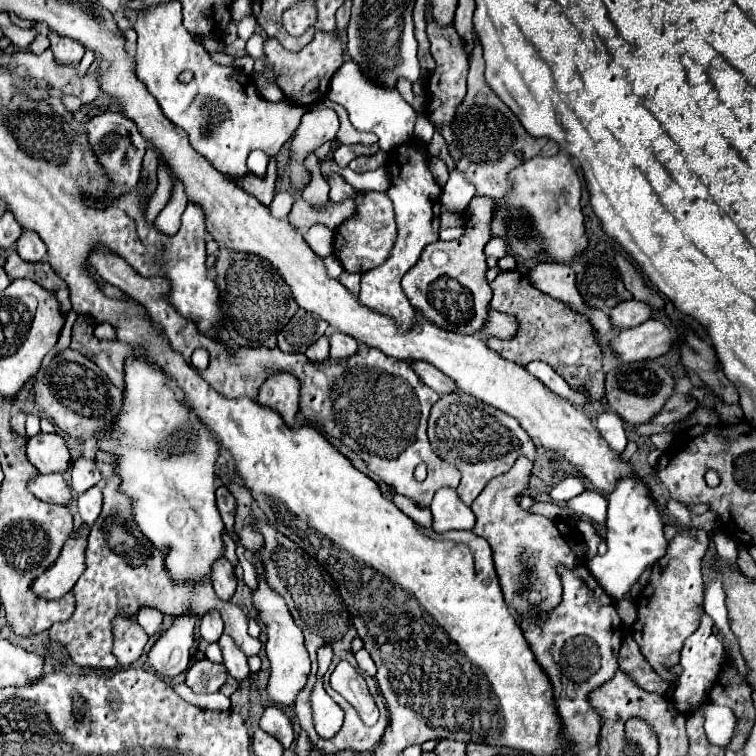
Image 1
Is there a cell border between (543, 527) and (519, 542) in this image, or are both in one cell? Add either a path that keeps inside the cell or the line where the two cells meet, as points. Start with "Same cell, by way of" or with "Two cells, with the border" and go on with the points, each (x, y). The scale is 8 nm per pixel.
Same cell, by way of (528, 528)

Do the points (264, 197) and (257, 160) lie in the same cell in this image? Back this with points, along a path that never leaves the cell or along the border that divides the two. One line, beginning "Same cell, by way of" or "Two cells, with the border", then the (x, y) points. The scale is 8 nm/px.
Two cells, with the border (250, 171), (257, 174), (260, 178), (265, 178), (270, 157)

